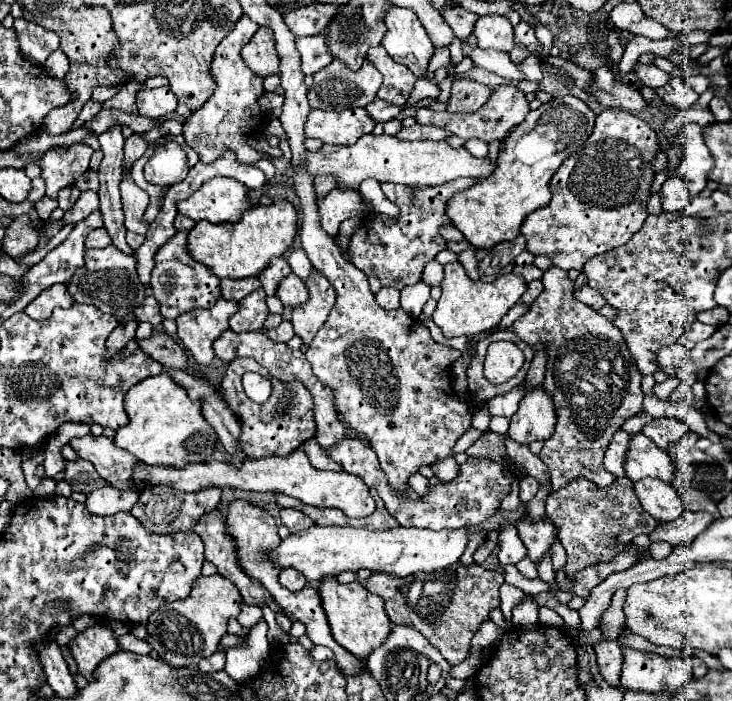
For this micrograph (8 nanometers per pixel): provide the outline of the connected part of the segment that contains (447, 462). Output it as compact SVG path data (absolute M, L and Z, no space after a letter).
M453 457L437 461L435 465L431 465L431 469L439 481L453 481L459 475L459 465Z

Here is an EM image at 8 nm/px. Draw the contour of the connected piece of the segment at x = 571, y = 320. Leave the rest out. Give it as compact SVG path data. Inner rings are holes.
M549 267L541 281L541 295L533 301L529 313L513 323L513 331L531 347L537 343L549 345L543 389L553 395L557 427L551 439L545 439L539 459L549 467L553 491L579 477L607 487L615 477L603 467L603 455L621 423L641 411L641 373L621 331L613 327L607 317L571 295L575 291L575 281L567 277L567 271ZM589 383L597 389L589 389Z

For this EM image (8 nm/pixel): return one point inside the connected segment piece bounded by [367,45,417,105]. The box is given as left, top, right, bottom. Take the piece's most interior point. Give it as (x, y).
(398, 81)

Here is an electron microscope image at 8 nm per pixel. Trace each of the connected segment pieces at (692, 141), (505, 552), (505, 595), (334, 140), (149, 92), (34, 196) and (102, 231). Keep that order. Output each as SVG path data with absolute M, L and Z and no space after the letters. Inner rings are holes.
M687 125L687 127L683 127L681 137L675 141L679 145L683 145L683 149L685 149L685 157L683 157L683 163L677 173L681 179L685 179L689 197L695 197L705 189L707 171L713 167L713 157L703 141L701 131L703 131L703 127L699 127L699 125Z
M511 525L511 529L503 529L503 533L499 533L499 563L501 565L515 565L517 561L521 561L527 555L527 549L523 545L523 541L519 539L517 529Z
M503 583L503 585L501 585L501 611L503 611L503 615L505 615L507 621L511 619L511 609L513 609L523 597L525 597L525 595L523 595L521 589L517 589L517 587L509 585L509 583Z
M313 109L307 117L307 123L305 123L305 133L307 137L317 137L321 139L323 143L327 145L351 145L355 143L359 137L371 133L375 127L375 121L371 121L371 117L367 117L367 111L365 109L345 109L341 113L337 111L319 111L319 109Z
M169 87L143 89L137 93L137 109L139 109L139 115L143 117L157 119L167 113L173 113L175 107L177 107L177 99Z
M37 177L37 179L31 181L31 185L33 185L33 189L31 189L31 193L29 193L27 199L29 199L31 203L37 203L37 201L45 195L45 181L43 181L41 177Z
M99 227L99 229L91 231L87 235L87 239L85 239L85 247L89 247L89 249L91 247L101 249L101 247L107 247L107 245L111 245L111 237L109 237L109 233L107 233L105 227Z

